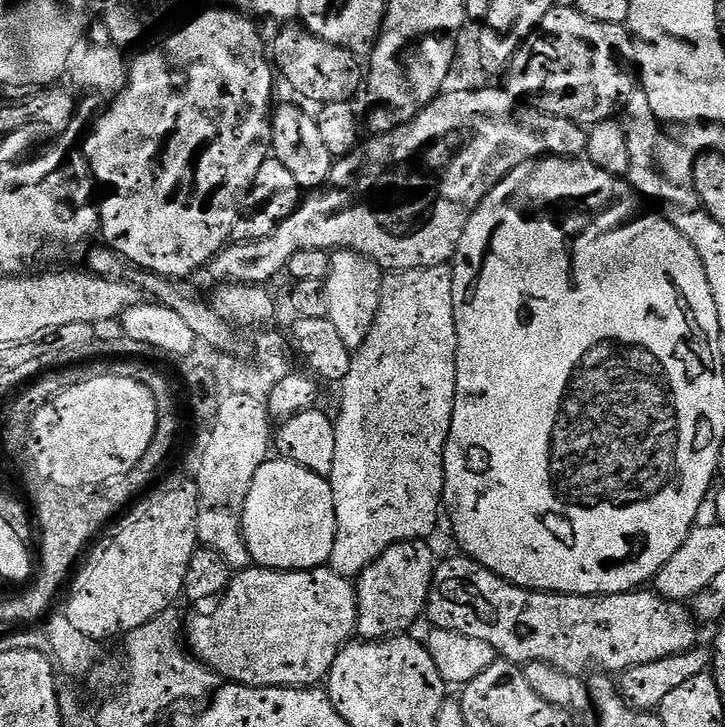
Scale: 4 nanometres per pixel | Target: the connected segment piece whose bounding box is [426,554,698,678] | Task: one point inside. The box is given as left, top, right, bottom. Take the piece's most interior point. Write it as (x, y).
(576, 634)

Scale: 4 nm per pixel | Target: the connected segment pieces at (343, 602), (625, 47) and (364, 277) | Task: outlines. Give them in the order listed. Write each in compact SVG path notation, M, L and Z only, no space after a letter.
M249 566L237 571L228 584L223 596L219 597L213 612L205 616L196 616L186 624L186 644L190 652L201 664L210 667L225 681L233 684L245 684L251 688L311 688L319 685L327 677L334 666L334 658L338 658L341 648L353 639L356 632L356 615L358 602L356 601L356 585L349 577L339 576L331 567L313 568L306 572L283 572L277 568L262 568Z
M554 6L542 18L540 27L533 32L523 46L507 61L508 84L506 91L517 98L537 96L538 107L543 112L570 118L570 122L591 126L603 120L613 119L623 109L624 103L638 88L638 65L634 37L625 25L598 22L586 18L574 6Z
M349 248L333 251L331 258L330 274L324 279L330 301L328 320L334 322L342 342L355 350L362 346L362 342L366 342L366 334L370 334L374 318L378 318L385 273L371 258L363 256L361 252L351 252Z

